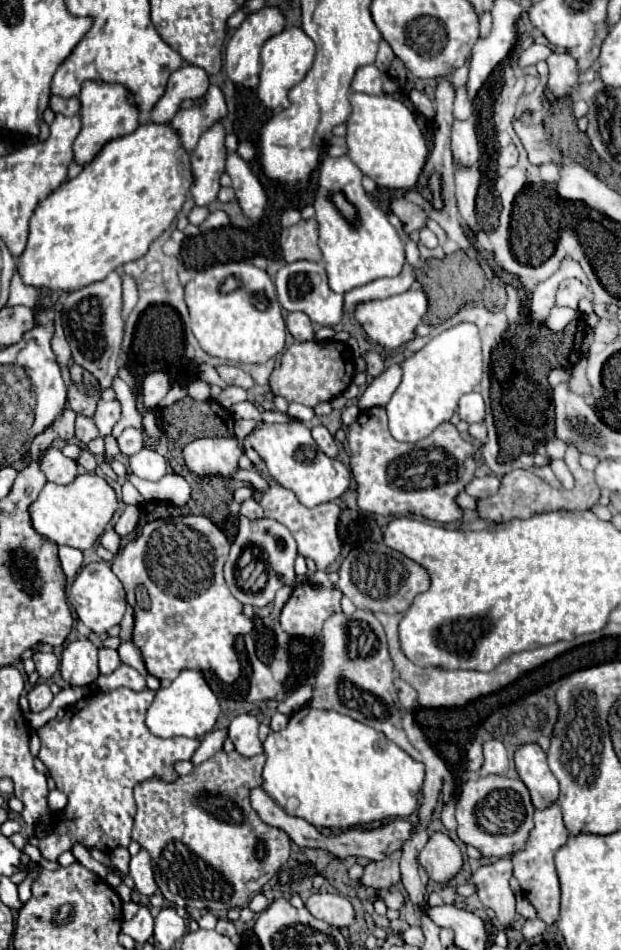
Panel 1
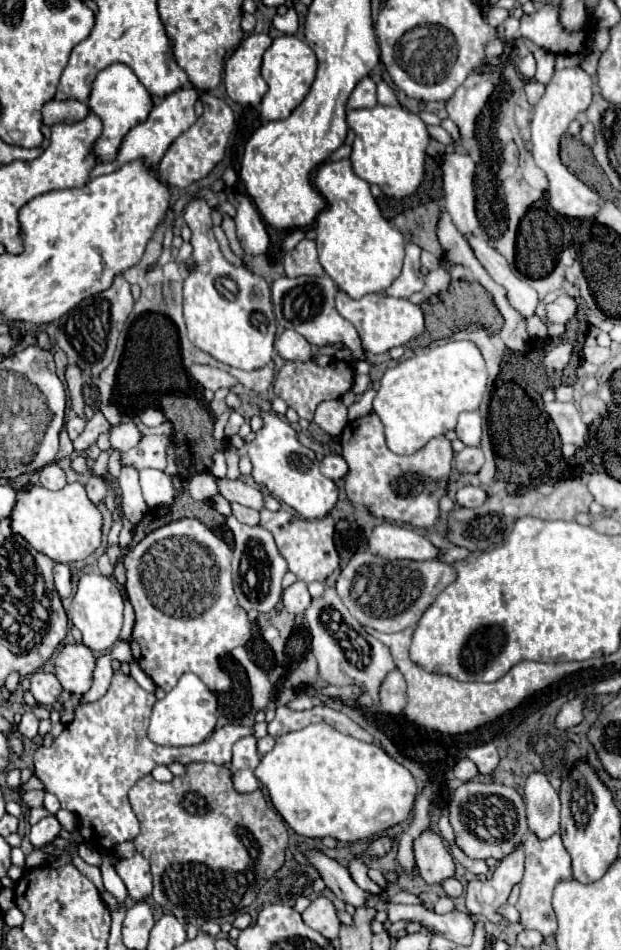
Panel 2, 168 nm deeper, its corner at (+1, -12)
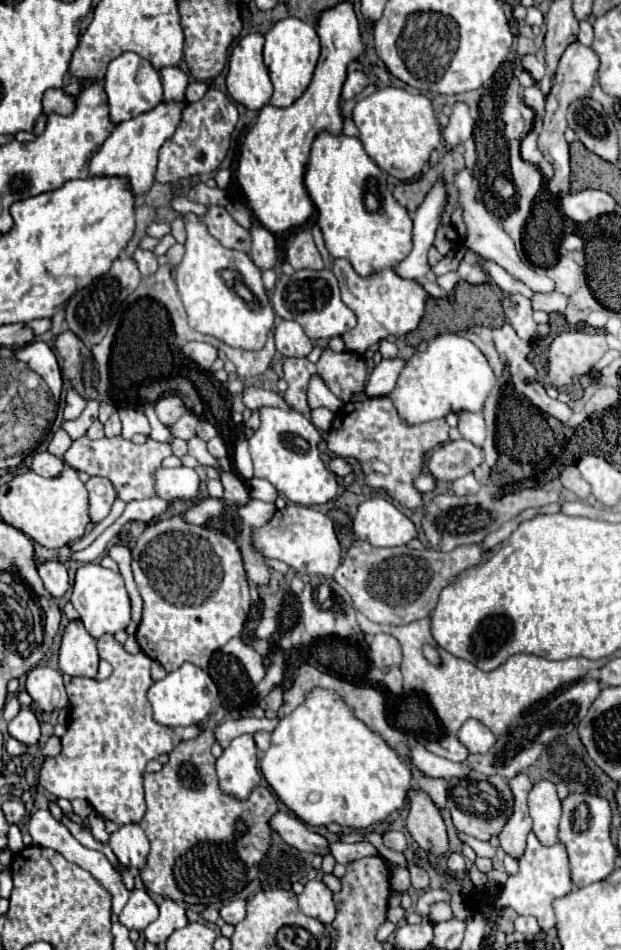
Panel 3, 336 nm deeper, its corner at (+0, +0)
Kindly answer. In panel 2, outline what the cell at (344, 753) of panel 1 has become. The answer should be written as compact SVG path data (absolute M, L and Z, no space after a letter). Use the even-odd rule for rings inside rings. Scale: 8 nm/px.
M325 722L309 724L303 730L279 736L275 748L261 758L255 776L269 790L269 798L277 812L297 834L307 838L331 836L339 842L371 838L395 824L405 822L417 796L417 784L411 772L393 760L381 746L357 740L349 734L341 734Z

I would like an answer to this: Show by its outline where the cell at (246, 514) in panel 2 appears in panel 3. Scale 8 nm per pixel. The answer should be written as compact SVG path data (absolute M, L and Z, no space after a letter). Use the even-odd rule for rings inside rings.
M222 472L220 482L224 486L224 498L226 500L234 500L238 504L248 504L250 502L250 494L246 484L242 482L242 478L236 472Z

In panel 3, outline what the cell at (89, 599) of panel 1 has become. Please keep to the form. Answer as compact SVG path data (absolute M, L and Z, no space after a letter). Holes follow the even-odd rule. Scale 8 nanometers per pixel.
M98 562L82 564L78 568L70 602L74 604L76 612L80 614L80 620L94 638L100 638L102 634L116 634L124 630L130 622L130 598L122 576L118 572L106 570Z

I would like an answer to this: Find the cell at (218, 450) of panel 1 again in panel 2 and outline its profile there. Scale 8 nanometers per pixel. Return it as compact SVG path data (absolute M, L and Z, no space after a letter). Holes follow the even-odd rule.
M215 452L215 454L213 454L213 468L211 468L211 472L213 472L215 478L225 478L227 464L225 464L223 452Z

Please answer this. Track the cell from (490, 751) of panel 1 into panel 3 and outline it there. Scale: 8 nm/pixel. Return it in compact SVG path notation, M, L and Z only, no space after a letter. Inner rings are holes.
M472 718L462 724L462 728L458 730L458 738L468 748L468 752L472 752L472 754L486 752L496 742L494 734L482 722L472 720Z

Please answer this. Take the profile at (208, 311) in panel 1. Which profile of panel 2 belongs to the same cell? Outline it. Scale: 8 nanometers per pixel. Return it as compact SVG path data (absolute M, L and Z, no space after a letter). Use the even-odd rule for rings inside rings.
M195 196L185 206L185 222L193 232L191 246L193 246L193 270L189 278L183 282L183 312L189 330L189 340L203 352L211 354L215 360L241 368L241 370L259 370L273 360L275 354L275 334L277 334L277 320L273 314L273 300L271 290L265 278L253 274L247 268L235 268L229 264L215 240L213 222L211 222L213 208L207 204L205 198ZM231 278L237 284L235 296L225 296L221 290L219 280Z

